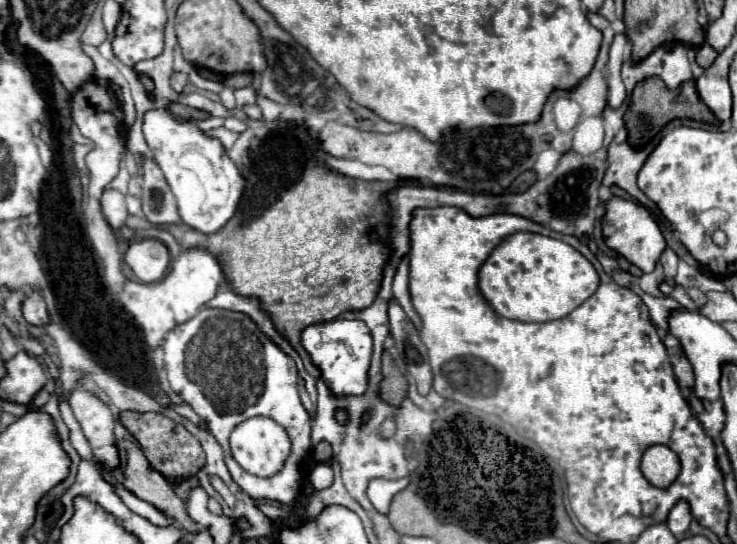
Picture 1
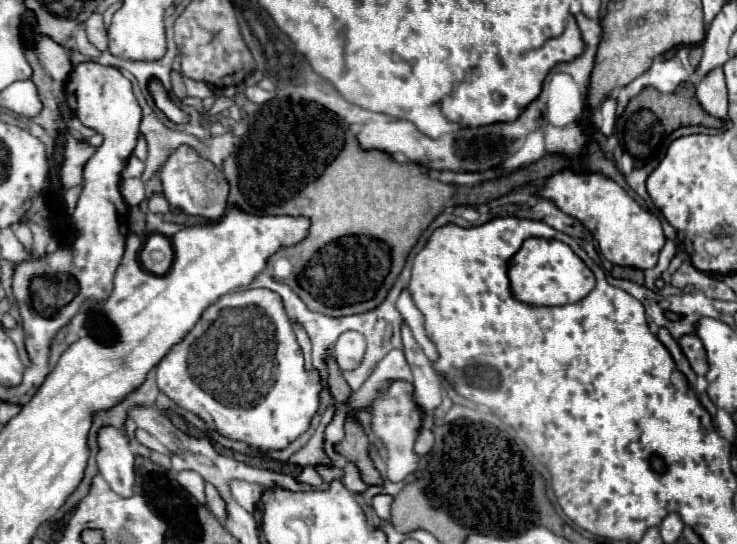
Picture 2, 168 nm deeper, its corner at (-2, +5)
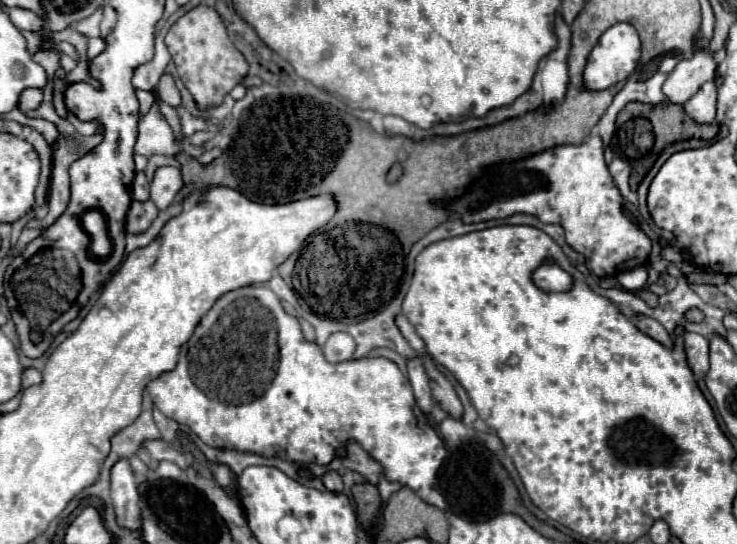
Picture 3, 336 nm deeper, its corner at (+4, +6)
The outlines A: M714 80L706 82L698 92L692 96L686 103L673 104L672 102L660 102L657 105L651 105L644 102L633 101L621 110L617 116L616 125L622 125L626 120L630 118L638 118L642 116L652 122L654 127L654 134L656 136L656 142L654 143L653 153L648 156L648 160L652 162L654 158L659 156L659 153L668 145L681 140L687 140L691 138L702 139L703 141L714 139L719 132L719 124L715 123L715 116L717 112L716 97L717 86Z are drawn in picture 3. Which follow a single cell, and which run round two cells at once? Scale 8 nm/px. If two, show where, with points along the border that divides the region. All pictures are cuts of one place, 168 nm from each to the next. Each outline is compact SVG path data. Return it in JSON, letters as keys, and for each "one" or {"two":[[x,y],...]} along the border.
{"A":{"two":[[683,105],[683,109],[690,119],[692,118],[700,123],[713,122]]}}

